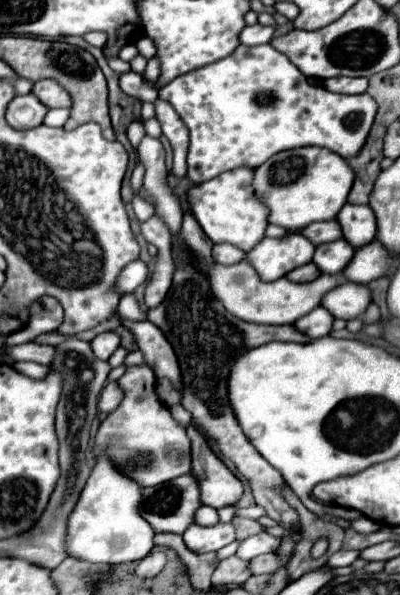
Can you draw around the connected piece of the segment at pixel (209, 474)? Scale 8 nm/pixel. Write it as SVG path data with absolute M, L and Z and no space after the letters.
M187 426L193 450L193 474L201 484L201 500L207 506L223 508L237 504L243 496L241 480L221 462L221 458L209 448L205 436L193 426Z

